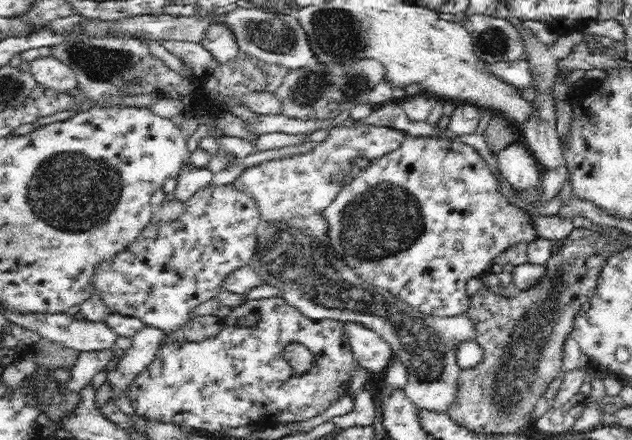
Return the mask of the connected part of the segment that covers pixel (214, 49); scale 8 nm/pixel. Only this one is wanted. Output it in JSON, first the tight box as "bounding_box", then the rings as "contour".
{"bounding_box":[202,20,239,61],"contour":[[[218,20],[218,23],[214,23],[208,29],[208,35],[206,35],[202,44],[211,51],[218,61],[226,61],[239,50],[236,32],[234,32],[232,26],[222,20]]]}

